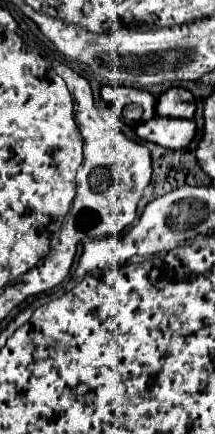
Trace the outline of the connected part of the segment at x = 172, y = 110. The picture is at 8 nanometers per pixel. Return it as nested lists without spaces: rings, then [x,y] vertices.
[[[169,88],[161,94],[155,112],[165,118],[193,118],[195,114],[195,98],[185,88]]]

